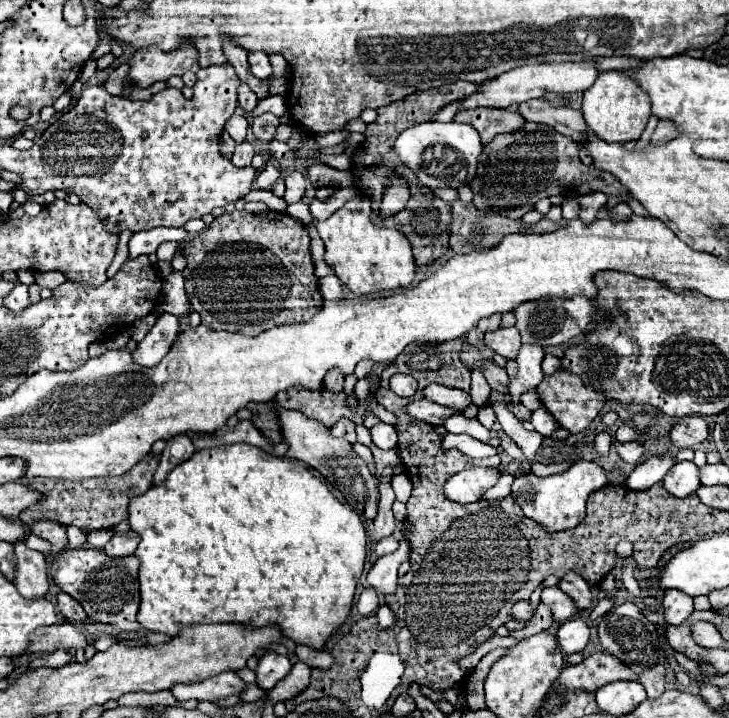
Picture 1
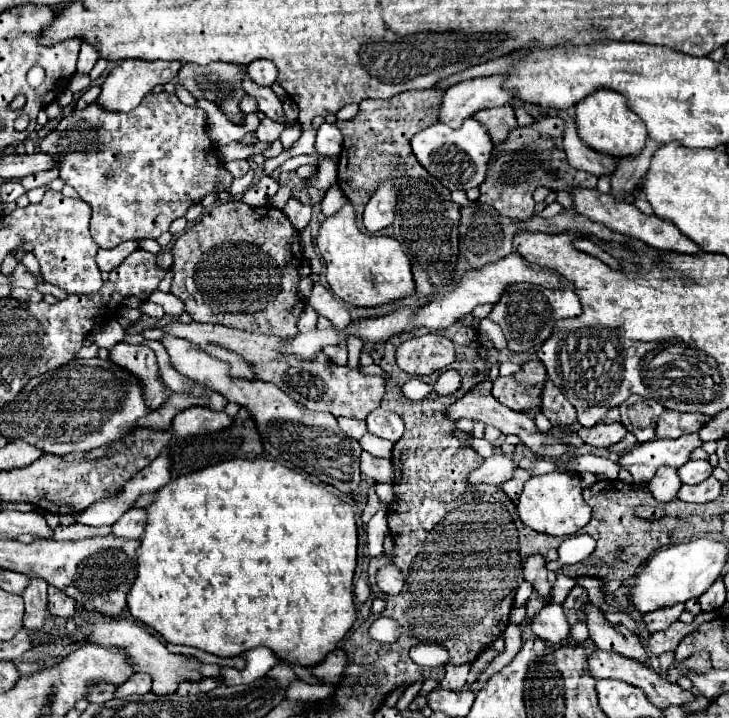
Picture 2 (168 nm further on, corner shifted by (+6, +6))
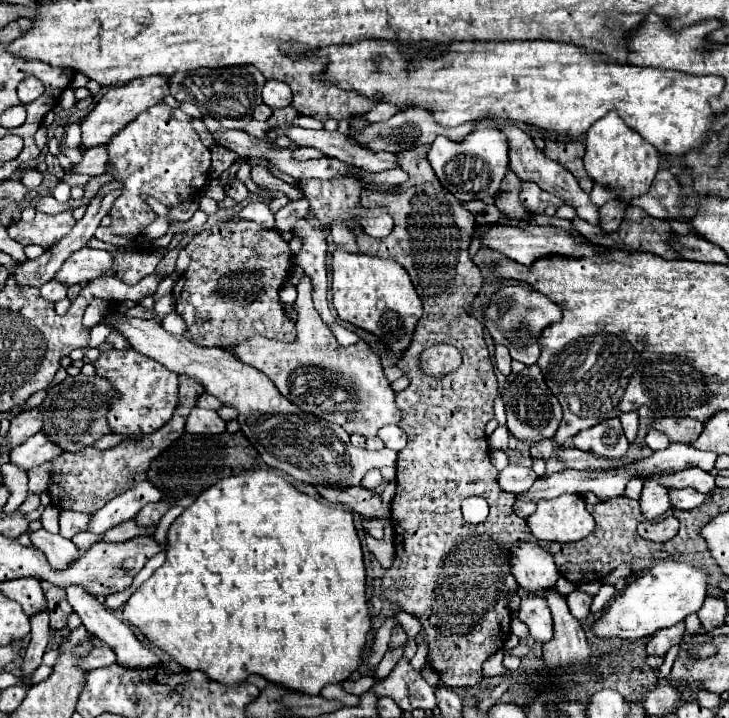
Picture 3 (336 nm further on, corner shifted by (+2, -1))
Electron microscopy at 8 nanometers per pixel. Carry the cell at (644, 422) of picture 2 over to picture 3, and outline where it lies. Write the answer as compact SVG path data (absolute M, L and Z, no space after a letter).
M655 429L649 431L649 435L645 437L645 443L653 449L653 451L659 451L659 449L667 449L671 445L671 439L665 435L665 433L659 433Z

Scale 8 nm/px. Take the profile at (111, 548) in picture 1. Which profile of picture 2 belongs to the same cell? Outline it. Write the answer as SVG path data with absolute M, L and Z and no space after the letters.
M131 508L111 526L111 532L113 536L119 536L119 538L137 540L143 534L145 520L147 520L147 514L143 508Z

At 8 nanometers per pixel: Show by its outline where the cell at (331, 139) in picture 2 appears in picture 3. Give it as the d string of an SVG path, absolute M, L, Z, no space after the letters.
M297 147L293 153L293 159L297 161L305 161L305 159L315 159L315 157L323 157L317 149L311 149L311 147Z

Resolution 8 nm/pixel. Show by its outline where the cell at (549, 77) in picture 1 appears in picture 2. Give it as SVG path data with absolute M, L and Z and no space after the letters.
M495 74L465 80L447 88L441 102L439 120L453 128L459 128L461 122L477 110L509 104L517 92L513 88L505 88L505 82L505 74Z

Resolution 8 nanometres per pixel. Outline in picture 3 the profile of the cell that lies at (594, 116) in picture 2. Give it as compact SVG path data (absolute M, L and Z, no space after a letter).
M607 113L607 117L595 121L585 135L583 165L593 183L613 191L621 191L617 201L629 207L635 197L645 195L649 191L655 173L659 171L659 153L651 143L643 141L643 137L631 133L631 129L627 129L627 125L619 121L617 113Z

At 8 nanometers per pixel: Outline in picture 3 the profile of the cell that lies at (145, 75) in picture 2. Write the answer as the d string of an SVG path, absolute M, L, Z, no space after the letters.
M139 77L135 81L129 81L127 85L121 87L111 87L95 105L95 109L81 119L81 147L83 149L91 149L91 147L99 147L99 145L107 145L107 141L111 141L111 137L115 133L119 133L127 123L135 121L139 113L147 111L149 107L161 103L167 97L169 89L167 89L167 79L165 77Z

